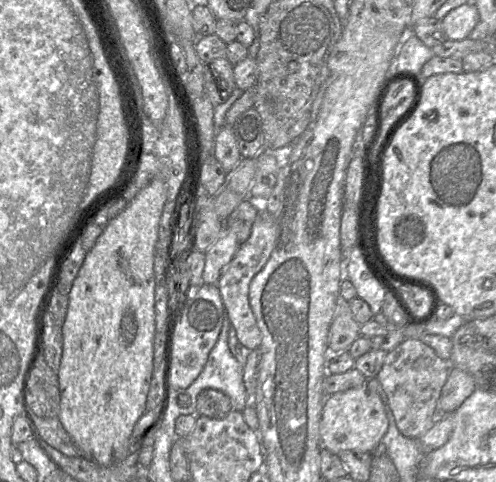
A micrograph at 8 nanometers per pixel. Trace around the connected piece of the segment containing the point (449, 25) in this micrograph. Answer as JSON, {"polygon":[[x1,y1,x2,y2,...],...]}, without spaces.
{"polygon":[[469,2,448,12,441,24,448,40,461,41,467,39,479,21,476,6]]}

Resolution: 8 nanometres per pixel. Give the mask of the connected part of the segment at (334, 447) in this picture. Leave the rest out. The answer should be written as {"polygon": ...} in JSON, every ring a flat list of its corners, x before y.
{"polygon":[[367,381,362,386,327,396,320,421,322,446,333,454,345,450,368,452,376,448,388,429,388,418,379,395,370,390]]}

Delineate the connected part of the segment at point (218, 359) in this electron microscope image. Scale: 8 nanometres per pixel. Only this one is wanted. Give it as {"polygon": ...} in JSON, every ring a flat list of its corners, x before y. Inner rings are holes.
{"polygon":[[225,312,225,319,222,325,221,332,216,344,211,349,208,355,207,362,204,365,202,371,197,376,197,378,186,388,185,391,184,389,171,389,170,396,179,396,181,394,186,394,189,396,191,402,196,402,197,396,202,390,212,388,223,392,229,397,233,410,242,411,244,407,250,403,250,398,243,382,243,365,241,365,235,359,228,347,228,329,230,328,230,325,231,323,226,317]]}

